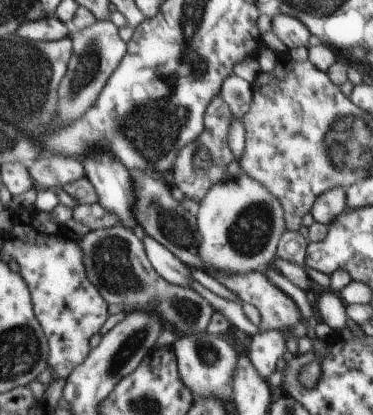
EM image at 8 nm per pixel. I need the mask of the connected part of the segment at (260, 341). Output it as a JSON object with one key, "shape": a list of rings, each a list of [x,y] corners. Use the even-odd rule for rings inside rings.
{"shape":[[[280,330],[264,331],[252,339],[248,359],[254,371],[267,381],[277,371],[277,363],[287,352],[284,335]]]}

